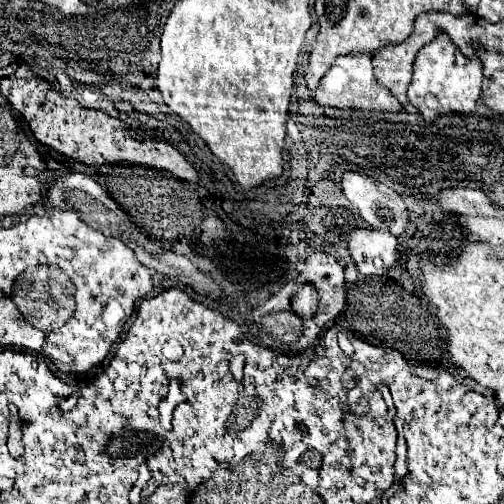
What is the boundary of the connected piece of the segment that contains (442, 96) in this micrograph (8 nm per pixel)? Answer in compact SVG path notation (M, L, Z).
M438 33L416 55L414 77L408 87L408 99L412 105L418 107L418 111L428 123L432 123L436 115L448 111L474 113L476 101L480 99L482 93L482 81L484 81L484 73L480 61L476 61L476 57L470 59L462 55L462 51L446 33Z

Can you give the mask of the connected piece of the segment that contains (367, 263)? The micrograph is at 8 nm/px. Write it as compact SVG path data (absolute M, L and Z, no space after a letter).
M352 227L348 233L348 251L364 275L382 275L396 265L398 239L388 231Z

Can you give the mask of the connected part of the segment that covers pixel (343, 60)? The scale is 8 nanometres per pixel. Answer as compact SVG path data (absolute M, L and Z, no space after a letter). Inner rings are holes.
M346 53L340 55L334 65L328 69L328 73L322 77L320 85L314 91L314 99L320 105L330 107L356 107L356 109L368 109L368 111L402 111L400 103L384 89L372 69L372 55L370 53Z

